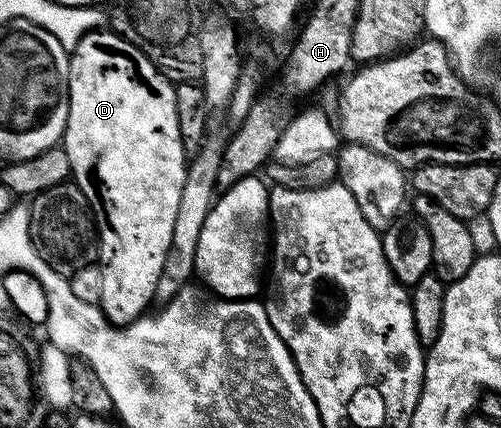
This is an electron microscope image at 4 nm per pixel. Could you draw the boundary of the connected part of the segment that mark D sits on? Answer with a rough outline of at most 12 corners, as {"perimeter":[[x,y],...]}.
{"perimeter":[[111,29],[70,53],[62,146],[97,304],[147,312],[188,155],[175,84]]}

